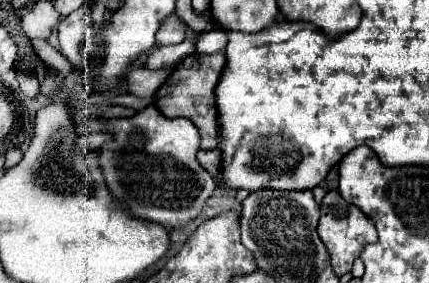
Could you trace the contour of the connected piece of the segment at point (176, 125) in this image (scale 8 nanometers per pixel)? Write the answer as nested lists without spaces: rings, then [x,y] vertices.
[[[149,106],[141,112],[137,112],[131,118],[113,118],[105,126],[115,138],[107,144],[103,144],[101,150],[101,166],[105,172],[105,182],[111,186],[111,192],[117,198],[123,198],[129,206],[131,212],[137,214],[139,218],[147,218],[153,222],[159,222],[167,228],[181,228],[195,220],[201,214],[203,204],[211,198],[215,192],[217,184],[211,178],[211,174],[199,164],[197,160],[197,150],[201,144],[201,136],[197,126],[189,118],[165,118],[159,114],[155,106]]]

